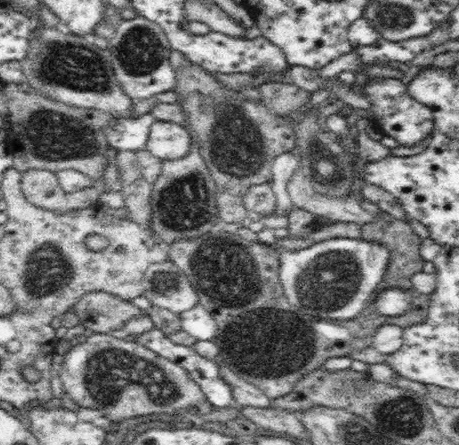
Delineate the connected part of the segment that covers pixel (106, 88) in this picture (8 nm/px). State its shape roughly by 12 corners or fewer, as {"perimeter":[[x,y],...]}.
{"perimeter":[[48,25],[20,64],[35,93],[140,118],[106,50]]}

